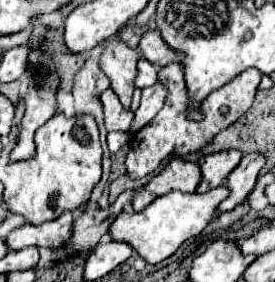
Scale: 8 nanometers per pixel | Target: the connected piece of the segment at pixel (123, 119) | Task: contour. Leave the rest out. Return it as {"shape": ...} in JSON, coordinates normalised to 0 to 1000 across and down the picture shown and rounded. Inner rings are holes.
{"shape":[[[385,316],[364,351],[371,351],[371,379],[378,379],[385,465],[465,465],[465,450],[487,422],[487,401],[436,372],[436,358],[407,316]]]}

